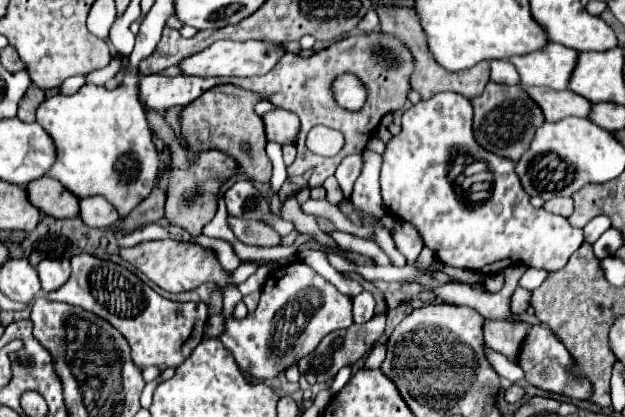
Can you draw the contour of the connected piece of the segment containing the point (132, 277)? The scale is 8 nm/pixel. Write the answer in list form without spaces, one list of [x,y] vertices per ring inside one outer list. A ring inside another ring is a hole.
[[[89,253],[71,257],[71,277],[67,283],[45,297],[49,301],[63,301],[83,307],[117,327],[129,341],[133,361],[145,369],[159,365],[161,369],[179,367],[203,339],[203,327],[209,317],[205,303],[177,303],[157,295],[135,273],[125,267],[99,259]]]

